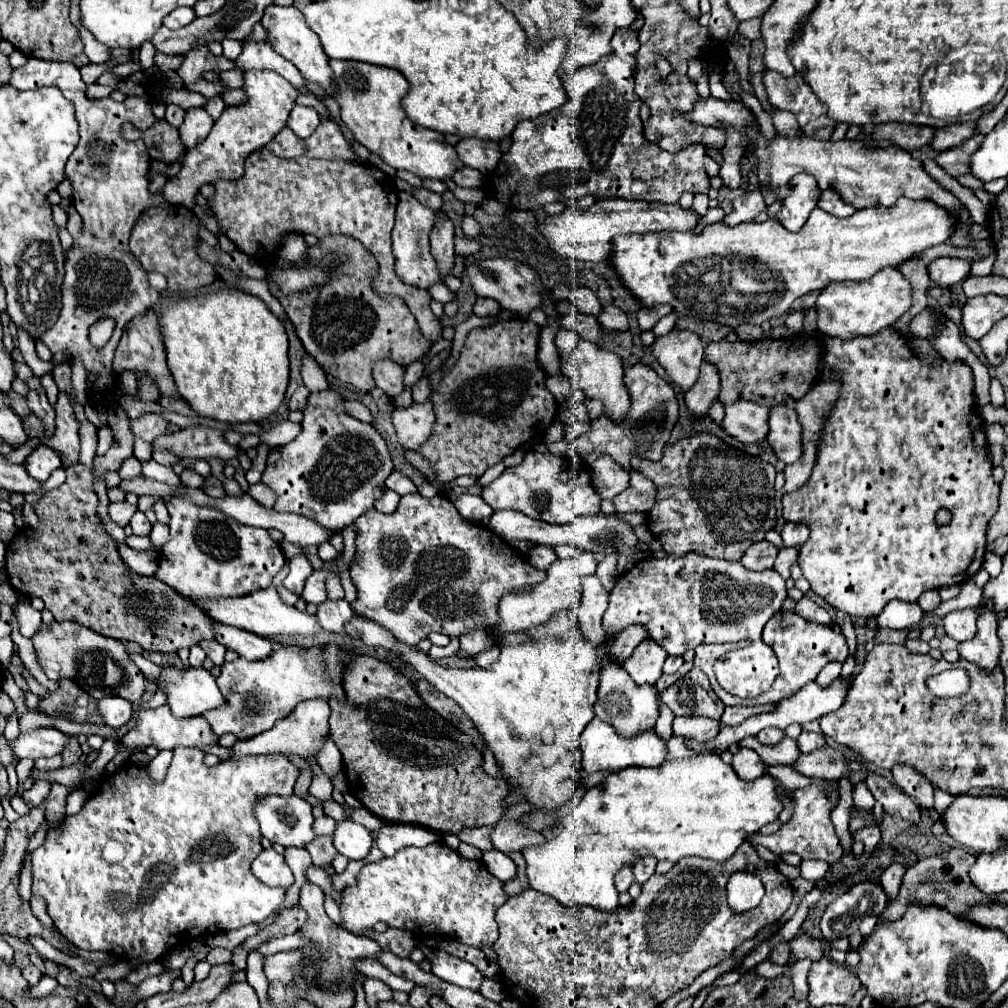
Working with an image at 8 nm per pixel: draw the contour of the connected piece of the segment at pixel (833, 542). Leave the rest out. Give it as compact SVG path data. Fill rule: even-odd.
M885 328L873 336L859 336L853 340L841 340L841 338L825 338L823 340L823 360L833 368L833 372L839 376L841 390L831 410L825 414L825 426L819 436L817 446L817 462L811 472L811 478L795 492L783 494L783 518L785 520L803 520L809 524L811 536L799 550L799 566L803 570L803 576L809 580L811 590L819 596L823 596L835 610L841 610L849 616L863 616L873 618L879 614L879 610L885 608L891 600L903 600L903 602L915 602L925 590L963 584L969 578L973 578L981 566L985 556L985 530L991 520L991 516L997 512L997 498L999 498L999 486L995 484L991 470L991 456L987 450L987 438L985 438L985 422L977 412L975 404L975 380L971 368L957 360L941 360L937 366L931 366L923 362L911 348L909 338L895 332L893 328ZM939 508L947 508L953 518L949 526L937 526L935 524L935 512Z

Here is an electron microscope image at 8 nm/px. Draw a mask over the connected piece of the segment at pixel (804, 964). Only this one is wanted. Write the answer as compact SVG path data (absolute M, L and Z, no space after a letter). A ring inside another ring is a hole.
M803 958L796 964L793 964L786 976L791 977L793 980L793 986L795 986L795 1000L805 1000L807 998L807 978L809 969L811 967L811 960Z

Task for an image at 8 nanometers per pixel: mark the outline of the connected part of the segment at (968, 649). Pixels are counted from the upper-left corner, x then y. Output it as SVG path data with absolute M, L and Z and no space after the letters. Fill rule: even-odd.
M987 600L977 618L977 634L957 646L959 656L983 666L985 670L995 668L999 662L999 638L997 638L997 614L993 602Z

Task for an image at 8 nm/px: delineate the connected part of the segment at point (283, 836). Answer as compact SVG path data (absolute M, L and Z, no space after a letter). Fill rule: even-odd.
M291 794L291 796L265 796L259 798L255 802L255 818L261 826L261 834L271 840L277 842L281 846L305 846L307 842L311 842L315 838L313 834L313 816L311 816L311 804L305 802L303 798Z

